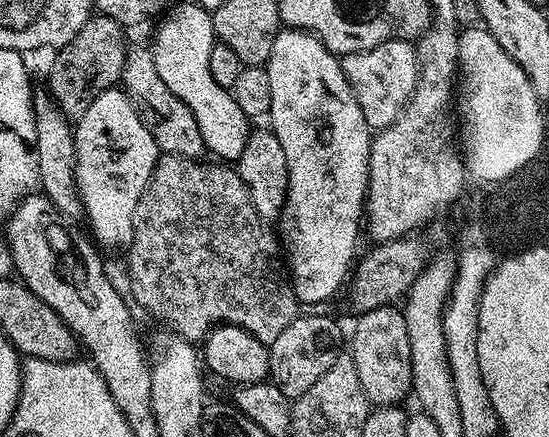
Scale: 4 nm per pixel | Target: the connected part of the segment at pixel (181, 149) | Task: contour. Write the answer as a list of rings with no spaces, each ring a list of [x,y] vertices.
[[[136,45],[127,50],[124,59],[124,70],[120,76],[122,88],[128,98],[140,112],[140,118],[156,140],[161,154],[173,153],[179,157],[194,157],[197,159],[205,156],[206,150],[202,141],[202,131],[198,129],[198,122],[194,119],[194,111],[166,87],[162,75],[158,75],[158,67],[154,67],[151,48]]]

